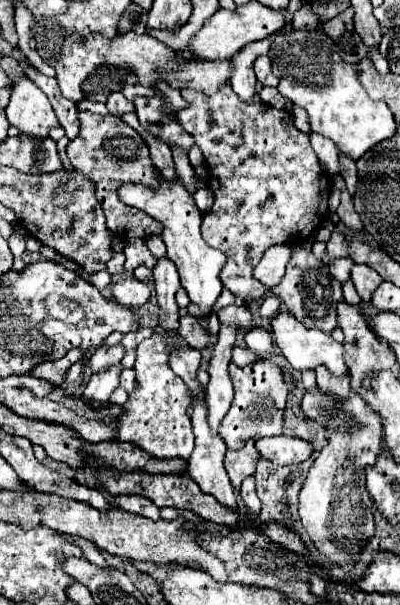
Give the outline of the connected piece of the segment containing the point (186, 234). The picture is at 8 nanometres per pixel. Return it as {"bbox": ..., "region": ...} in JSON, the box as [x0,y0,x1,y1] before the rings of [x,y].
{"bbox":[117,172,225,314],"region":[[[157,172],[159,176],[159,186],[157,188],[149,188],[143,184],[123,184],[119,186],[117,194],[119,200],[127,206],[133,206],[141,212],[145,212],[147,216],[151,216],[153,220],[163,224],[161,230],[161,240],[167,246],[167,258],[177,266],[177,272],[181,276],[181,286],[187,290],[189,300],[193,304],[197,304],[201,308],[203,314],[209,314],[215,300],[219,298],[223,284],[219,280],[219,272],[225,264],[225,256],[219,250],[213,250],[211,246],[207,246],[207,242],[201,236],[201,210],[197,208],[197,204],[193,202],[191,192],[181,184],[179,176],[175,176],[175,180],[165,180],[161,176],[161,172]]]}

